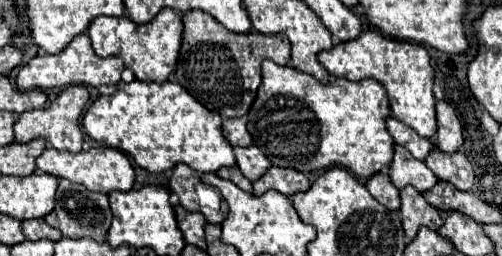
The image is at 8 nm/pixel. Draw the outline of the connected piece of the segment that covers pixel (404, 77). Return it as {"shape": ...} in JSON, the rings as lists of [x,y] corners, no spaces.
{"shape":[[[363,31],[357,39],[343,41],[317,55],[319,63],[335,77],[359,81],[363,77],[377,79],[389,97],[391,115],[401,123],[415,129],[421,137],[431,139],[435,135],[435,97],[433,97],[433,67],[423,45],[391,39],[377,31]]]}

